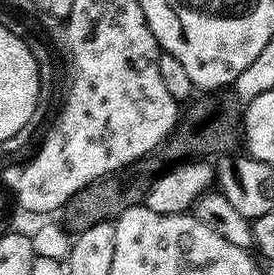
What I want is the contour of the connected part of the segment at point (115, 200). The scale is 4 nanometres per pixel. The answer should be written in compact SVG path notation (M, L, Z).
M210 90L197 100L191 99L185 105L184 111L179 115L178 125L176 125L170 136L162 145L143 156L136 164L130 164L126 168L120 169L118 172L111 172L108 176L102 176L98 180L93 180L88 186L84 186L80 190L76 190L76 194L72 194L72 198L68 198L68 202L60 209L60 224L67 233L77 234L88 230L88 226L96 226L117 220L120 214L124 214L124 210L129 208L137 208L143 203L148 194L148 190L152 186L152 182L156 177L161 176L168 168L173 168L175 164L181 164L188 160L201 160L203 158L214 158L219 154L230 154L235 151L234 148L239 147L240 137L243 135L242 117L244 108L239 103L233 91L230 90Z

